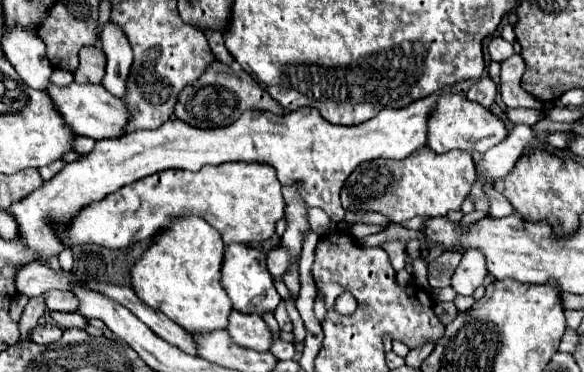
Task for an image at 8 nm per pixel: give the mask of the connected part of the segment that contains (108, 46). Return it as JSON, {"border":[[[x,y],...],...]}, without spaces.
{"border":[[[110,21],[104,23],[102,35],[100,35],[102,51],[106,55],[106,75],[102,85],[116,97],[124,97],[128,91],[126,81],[132,67],[132,47],[128,47],[128,41],[124,37],[124,29],[120,25],[112,25]]]}

